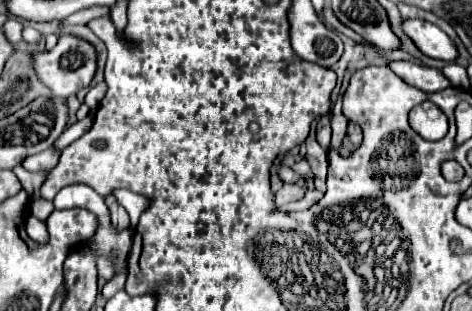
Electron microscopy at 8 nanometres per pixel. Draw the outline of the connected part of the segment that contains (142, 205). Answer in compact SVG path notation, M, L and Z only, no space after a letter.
M117 189L115 191L115 197L119 199L119 203L127 209L127 213L131 215L131 227L137 227L137 221L141 217L141 213L149 207L151 199L145 197L145 195L137 195L137 193L131 193L131 191L125 191L125 189Z

